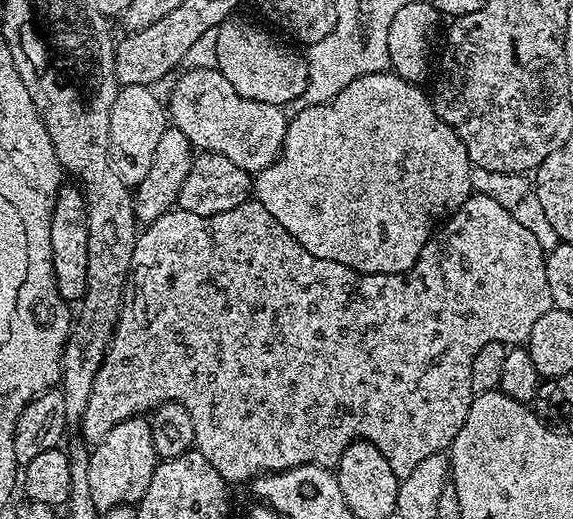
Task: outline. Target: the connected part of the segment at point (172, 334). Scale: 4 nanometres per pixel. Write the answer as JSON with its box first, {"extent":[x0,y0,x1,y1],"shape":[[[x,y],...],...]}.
{"extent":[79,193,554,485],"shape":[[[476,193],[470,194],[467,202],[455,214],[450,215],[440,224],[439,230],[428,239],[425,247],[419,253],[417,264],[403,275],[362,275],[360,271],[353,271],[347,265],[339,265],[339,261],[327,261],[323,257],[315,257],[311,253],[307,253],[307,249],[303,249],[303,245],[299,245],[299,241],[295,241],[295,237],[291,237],[291,233],[287,233],[287,229],[283,229],[283,225],[279,225],[279,221],[275,221],[275,217],[271,217],[271,213],[267,213],[267,209],[263,209],[263,205],[256,201],[244,203],[235,209],[227,209],[227,213],[215,213],[211,217],[199,217],[199,213],[187,213],[180,209],[168,211],[163,213],[163,217],[144,224],[143,230],[137,236],[137,244],[131,253],[129,279],[125,282],[127,294],[121,302],[119,321],[109,342],[109,347],[105,350],[103,365],[99,365],[99,373],[95,373],[95,389],[91,393],[90,400],[87,401],[87,409],[84,411],[79,424],[82,435],[80,435],[80,438],[86,444],[96,445],[99,441],[103,441],[103,437],[107,437],[107,433],[111,433],[111,429],[115,429],[115,425],[119,425],[119,421],[144,416],[146,413],[152,412],[153,408],[158,407],[161,403],[178,403],[183,405],[183,409],[187,409],[187,413],[191,413],[191,421],[195,425],[195,441],[193,442],[195,450],[203,453],[203,457],[207,457],[207,461],[211,461],[211,465],[215,465],[217,472],[230,485],[245,482],[245,484],[248,484],[261,475],[274,475],[276,471],[290,471],[303,465],[336,468],[337,462],[341,460],[341,454],[348,449],[350,443],[358,441],[375,445],[375,449],[379,449],[379,453],[383,453],[383,457],[387,457],[387,465],[391,465],[394,473],[398,477],[404,477],[411,473],[413,469],[418,468],[419,462],[426,460],[431,454],[448,452],[453,445],[453,439],[459,433],[459,429],[463,429],[463,421],[467,421],[469,410],[473,404],[471,361],[475,361],[475,353],[479,353],[479,349],[483,345],[491,345],[492,343],[524,344],[529,338],[531,329],[535,329],[535,321],[539,321],[539,317],[543,317],[543,313],[554,310],[551,301],[551,289],[547,286],[546,254],[545,250],[539,245],[539,241],[535,241],[533,234],[524,225],[519,225],[519,221],[515,221],[510,208],[499,205],[499,201],[491,201],[491,197],[483,197]]]}

